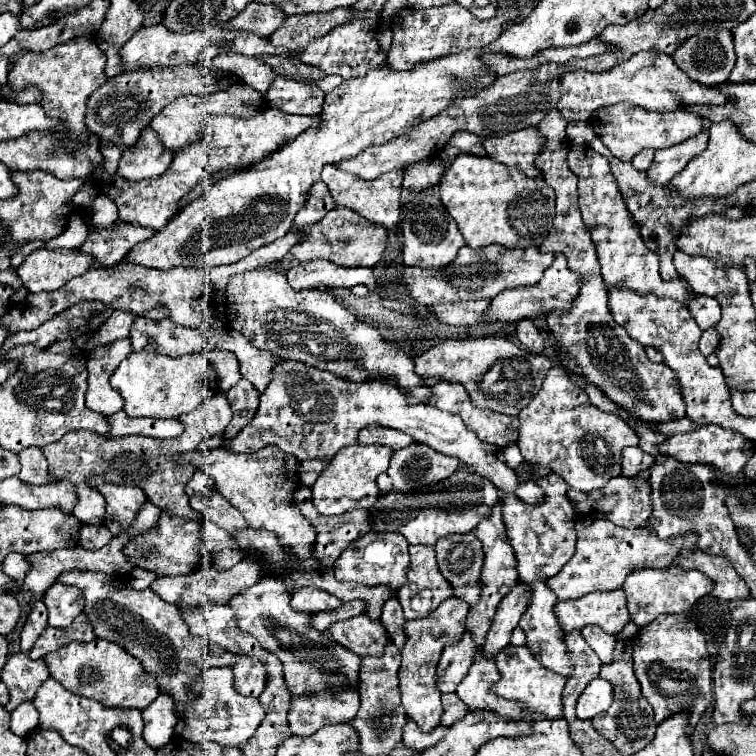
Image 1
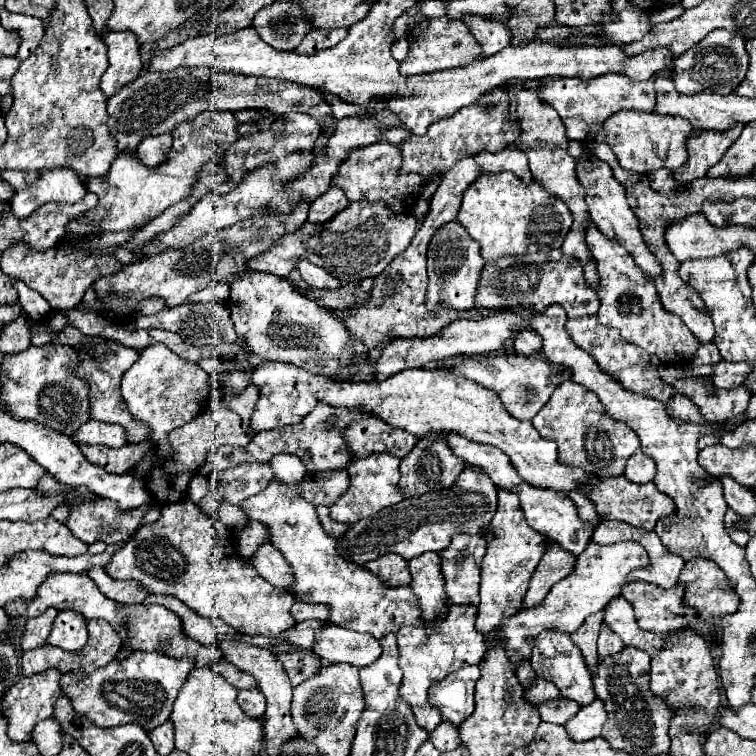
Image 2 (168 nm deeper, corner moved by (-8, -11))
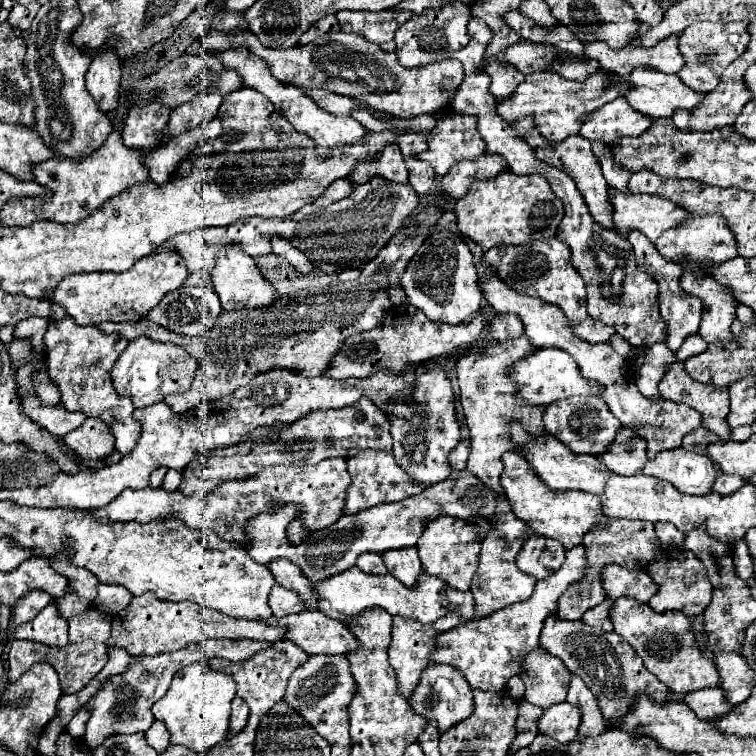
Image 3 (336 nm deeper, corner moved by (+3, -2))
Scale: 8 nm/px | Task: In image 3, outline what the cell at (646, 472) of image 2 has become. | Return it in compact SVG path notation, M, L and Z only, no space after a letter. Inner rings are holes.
M622 427L622 431L612 441L612 447L606 447L600 455L596 455L610 471L618 475L634 475L642 471L646 457L644 437L636 435L636 431Z

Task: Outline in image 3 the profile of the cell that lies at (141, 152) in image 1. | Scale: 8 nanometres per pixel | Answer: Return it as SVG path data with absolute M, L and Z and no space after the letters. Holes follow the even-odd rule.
M146 103L144 107L132 107L124 121L122 141L126 147L150 151L162 143L172 109L164 103Z

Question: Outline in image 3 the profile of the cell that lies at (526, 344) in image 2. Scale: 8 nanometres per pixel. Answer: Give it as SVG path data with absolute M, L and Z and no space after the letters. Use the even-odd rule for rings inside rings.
M494 313L490 319L490 335L496 341L506 341L506 339L514 339L518 335L524 333L522 321L518 315L508 315L508 313Z

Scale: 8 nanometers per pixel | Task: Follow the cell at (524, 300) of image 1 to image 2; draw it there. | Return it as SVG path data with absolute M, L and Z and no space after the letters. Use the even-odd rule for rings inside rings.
M501 310L493 312L477 322L471 320L455 320L447 328L443 328L439 334L433 336L413 336L413 338L397 338L391 344L385 346L381 358L377 360L375 376L377 380L385 380L387 376L393 376L395 372L401 372L405 368L423 368L425 364L433 360L445 360L457 354L487 354L499 350L509 338L515 338L519 328L523 328L527 318L513 310Z

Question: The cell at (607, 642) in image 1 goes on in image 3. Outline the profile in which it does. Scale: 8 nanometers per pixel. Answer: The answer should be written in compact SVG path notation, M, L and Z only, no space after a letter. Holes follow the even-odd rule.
M604 599L600 605L588 609L582 617L582 621L586 625L594 625L594 627L600 627L604 631L612 631L612 623L608 619L608 611L612 611L612 599Z

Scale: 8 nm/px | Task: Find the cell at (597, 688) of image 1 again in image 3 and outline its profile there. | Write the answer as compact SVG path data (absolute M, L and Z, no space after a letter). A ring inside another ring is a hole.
M558 703L548 707L538 721L538 733L548 735L560 743L570 743L578 735L580 711L576 705Z

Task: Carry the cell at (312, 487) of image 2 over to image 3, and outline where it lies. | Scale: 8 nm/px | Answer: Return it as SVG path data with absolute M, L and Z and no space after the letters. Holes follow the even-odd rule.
M332 457L320 461L318 465L266 467L258 475L246 481L228 481L216 487L214 491L196 493L192 497L186 497L180 491L168 493L164 489L152 489L152 487L140 491L126 489L110 505L102 509L92 509L90 513L96 515L98 519L138 521L138 523L150 523L154 519L180 519L180 523L184 523L188 529L216 531L220 539L246 547L250 541L246 535L248 519L252 519L258 513L272 513L274 511L272 503L298 505L300 519L304 519L304 527L308 527L308 531L318 531L336 523L344 515L348 483L350 475L346 471L346 459Z

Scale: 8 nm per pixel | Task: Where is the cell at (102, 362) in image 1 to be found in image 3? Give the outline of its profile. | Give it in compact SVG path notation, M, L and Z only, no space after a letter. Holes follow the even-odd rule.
M64 317L60 321L50 321L44 343L48 377L52 377L52 383L60 389L62 407L66 411L80 411L86 417L102 419L116 437L116 449L122 455L130 453L140 437L140 423L132 417L132 401L118 395L110 379L110 371L128 347L128 339L116 333L104 333L96 325L82 327L72 317Z

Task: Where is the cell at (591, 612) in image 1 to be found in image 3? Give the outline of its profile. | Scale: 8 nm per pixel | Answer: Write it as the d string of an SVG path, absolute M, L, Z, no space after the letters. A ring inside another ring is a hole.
M622 597L616 599L610 619L614 623L614 631L634 647L634 651L644 661L644 667L662 683L666 683L670 691L684 695L696 689L718 687L718 669L696 647L690 621L680 615L680 611L654 613L646 603L636 603L634 599Z

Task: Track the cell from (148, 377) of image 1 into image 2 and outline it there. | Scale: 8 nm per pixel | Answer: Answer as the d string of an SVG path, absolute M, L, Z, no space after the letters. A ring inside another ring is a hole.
M153 344L147 346L139 360L123 374L121 394L133 418L147 424L151 440L157 440L159 446L165 446L167 434L173 428L179 428L201 414L201 410L207 406L211 386L209 374L199 364L179 358L165 344Z

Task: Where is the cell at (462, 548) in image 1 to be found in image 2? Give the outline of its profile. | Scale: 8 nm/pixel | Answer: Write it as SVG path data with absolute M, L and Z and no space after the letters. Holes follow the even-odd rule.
M457 534L439 554L451 604L479 604L479 572L487 542L481 534Z

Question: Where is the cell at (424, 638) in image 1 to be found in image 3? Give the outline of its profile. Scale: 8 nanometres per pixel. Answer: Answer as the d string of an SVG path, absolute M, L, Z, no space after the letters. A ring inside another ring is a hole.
M448 613L446 617L438 619L436 623L432 623L432 627L424 627L422 623L416 623L416 619L400 619L400 617L394 617L394 623L392 623L392 643L390 643L390 649L388 649L388 659L390 659L390 665L394 667L396 675L398 675L398 685L400 685L400 693L404 697L410 697L414 687L418 685L420 681L420 673L428 667L428 659L436 647L436 637L456 625L460 625L462 619L456 615L456 613Z

